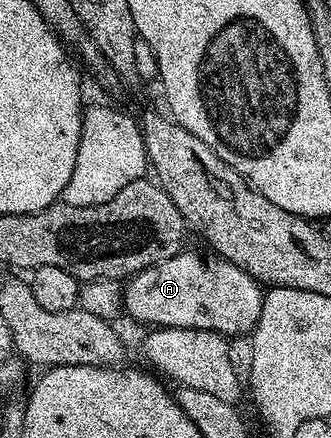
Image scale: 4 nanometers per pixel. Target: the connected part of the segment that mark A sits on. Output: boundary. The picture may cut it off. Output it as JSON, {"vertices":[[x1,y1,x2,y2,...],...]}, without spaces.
{"vertices":[[179,251,174,257,133,274,122,291,123,310,150,325,146,327,207,329,230,339,237,333,249,334,262,310,263,286,232,262,213,260,206,265,200,254]]}

